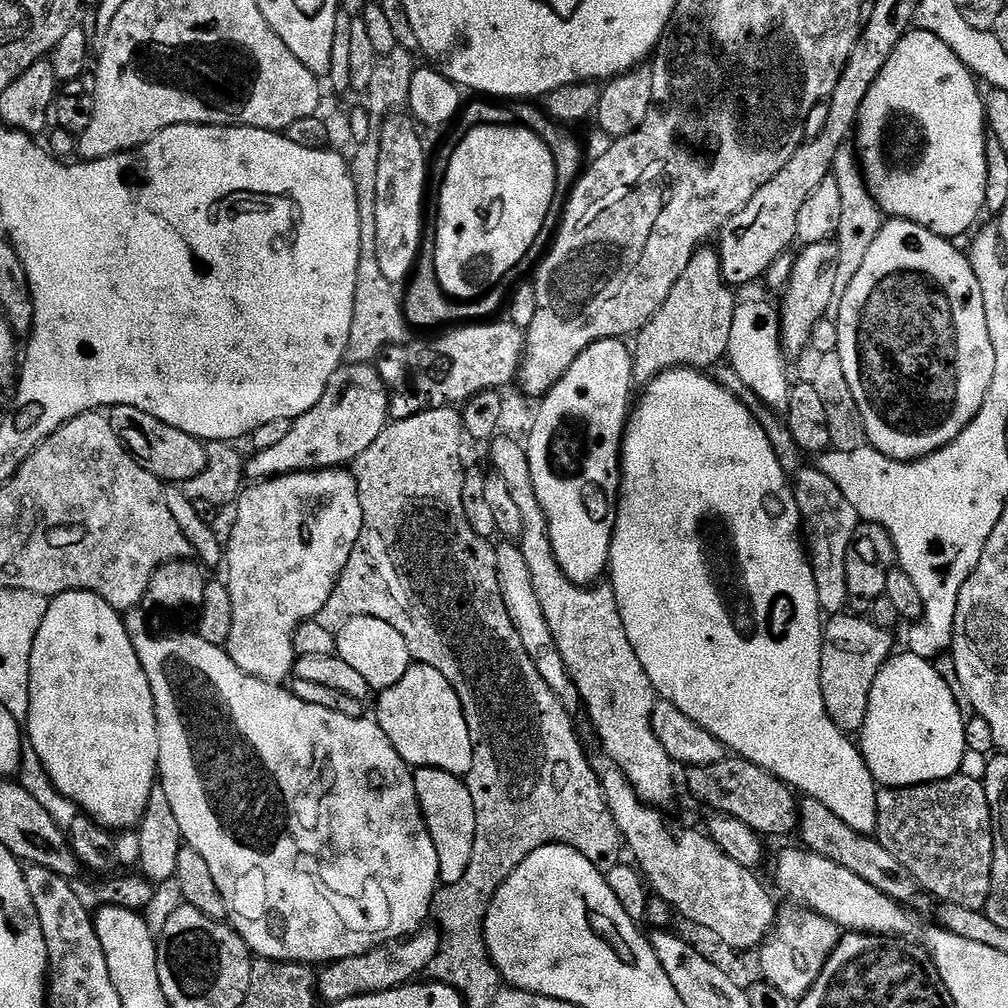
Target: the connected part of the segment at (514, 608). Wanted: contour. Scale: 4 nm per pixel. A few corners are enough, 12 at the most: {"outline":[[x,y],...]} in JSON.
{"outline":[[515,543],[496,548],[506,614],[569,714],[580,695]]}

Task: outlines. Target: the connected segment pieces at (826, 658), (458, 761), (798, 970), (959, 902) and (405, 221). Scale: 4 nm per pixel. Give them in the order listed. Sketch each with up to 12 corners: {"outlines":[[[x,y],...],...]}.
{"outlines":[[[856,614],[824,625],[822,698],[859,733],[893,633]],[[414,662],[374,719],[413,769],[467,777],[466,714],[434,666]],[[788,902],[758,949],[760,972],[799,1002],[842,930]],[[957,774],[876,793],[879,840],[937,901],[987,909],[990,802]],[[407,115],[378,128],[378,266],[403,285],[420,254],[426,156]]]}

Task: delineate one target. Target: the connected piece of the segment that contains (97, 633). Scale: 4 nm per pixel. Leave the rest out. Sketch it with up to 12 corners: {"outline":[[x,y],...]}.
{"outline":[[98,594],[51,597],[26,740],[106,830],[158,784],[150,678]]}

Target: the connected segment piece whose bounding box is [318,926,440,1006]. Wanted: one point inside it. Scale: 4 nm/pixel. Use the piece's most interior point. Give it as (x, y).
(383, 969)

